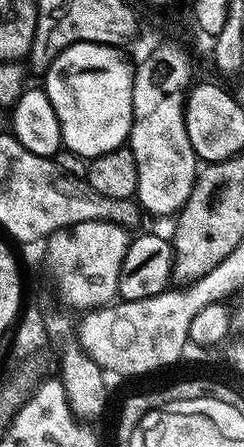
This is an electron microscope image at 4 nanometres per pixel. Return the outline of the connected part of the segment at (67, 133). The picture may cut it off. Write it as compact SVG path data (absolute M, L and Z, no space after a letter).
M72 44L49 66L43 77L44 93L58 114L58 122L64 139L63 147L69 152L85 158L101 156L115 148L125 147L132 132L132 91L134 90L134 68L123 56L119 47L111 44Z

